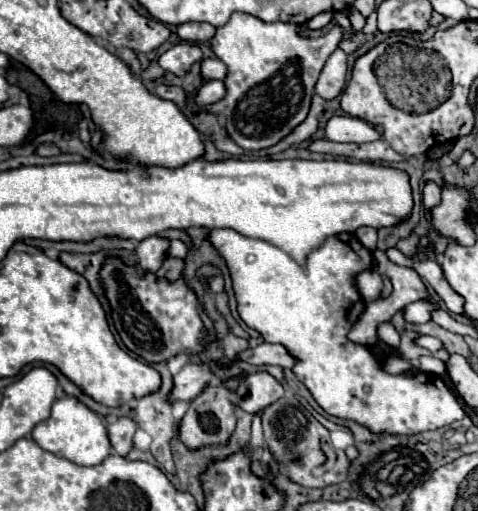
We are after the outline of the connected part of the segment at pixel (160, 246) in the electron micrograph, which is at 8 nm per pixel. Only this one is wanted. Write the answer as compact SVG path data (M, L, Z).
M148 237L138 243L136 255L138 255L138 265L146 273L156 273L160 265L164 263L168 253L168 241L160 237Z

